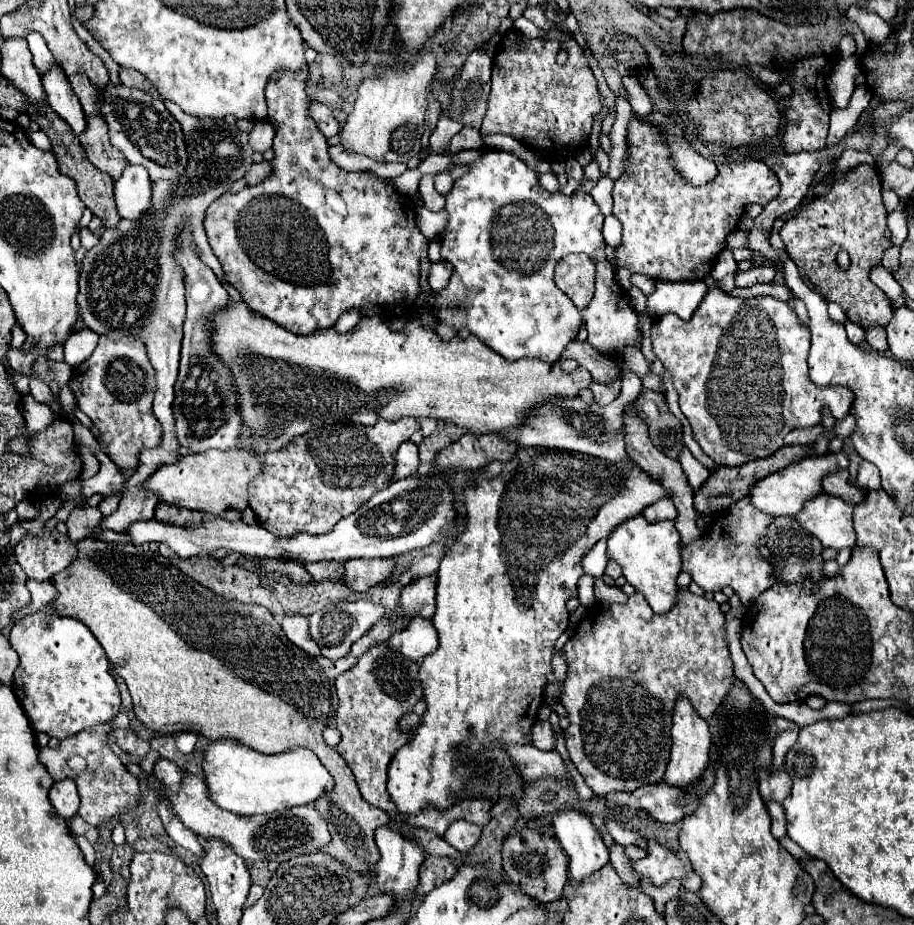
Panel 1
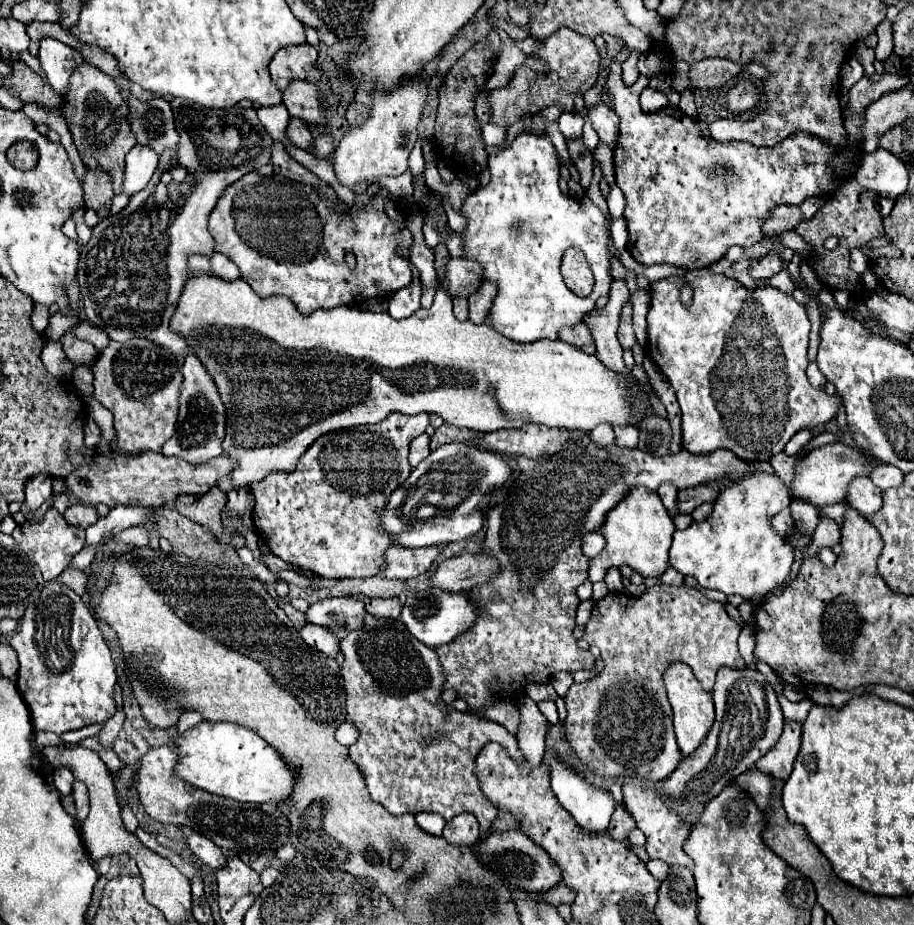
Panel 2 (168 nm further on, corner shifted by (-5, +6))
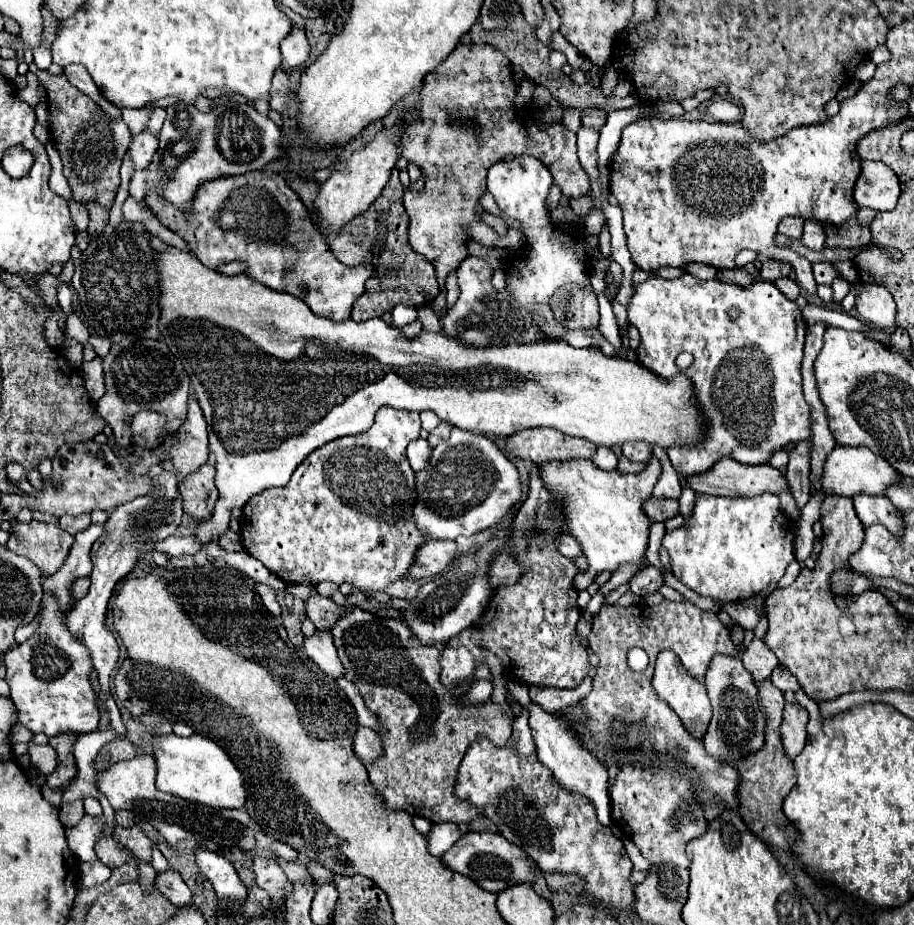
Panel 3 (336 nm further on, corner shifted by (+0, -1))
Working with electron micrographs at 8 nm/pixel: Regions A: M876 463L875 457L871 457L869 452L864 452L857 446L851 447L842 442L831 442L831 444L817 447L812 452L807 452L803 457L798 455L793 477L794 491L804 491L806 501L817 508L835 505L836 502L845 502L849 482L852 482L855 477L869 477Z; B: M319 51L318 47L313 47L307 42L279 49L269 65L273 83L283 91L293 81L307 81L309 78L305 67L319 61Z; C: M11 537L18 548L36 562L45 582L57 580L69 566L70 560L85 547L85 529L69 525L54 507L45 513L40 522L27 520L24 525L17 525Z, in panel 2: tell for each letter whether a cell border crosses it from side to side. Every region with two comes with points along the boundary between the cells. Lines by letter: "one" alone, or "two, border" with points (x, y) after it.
A: one
B: one
C: one

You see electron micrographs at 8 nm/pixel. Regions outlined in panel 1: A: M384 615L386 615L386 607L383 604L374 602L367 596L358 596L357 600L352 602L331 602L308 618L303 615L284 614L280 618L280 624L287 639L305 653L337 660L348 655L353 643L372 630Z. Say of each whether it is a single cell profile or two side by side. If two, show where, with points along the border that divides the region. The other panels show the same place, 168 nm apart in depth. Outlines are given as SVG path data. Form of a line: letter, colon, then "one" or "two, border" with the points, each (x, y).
A: two, border (308, 618), (310, 636), (315, 641), (321, 655)

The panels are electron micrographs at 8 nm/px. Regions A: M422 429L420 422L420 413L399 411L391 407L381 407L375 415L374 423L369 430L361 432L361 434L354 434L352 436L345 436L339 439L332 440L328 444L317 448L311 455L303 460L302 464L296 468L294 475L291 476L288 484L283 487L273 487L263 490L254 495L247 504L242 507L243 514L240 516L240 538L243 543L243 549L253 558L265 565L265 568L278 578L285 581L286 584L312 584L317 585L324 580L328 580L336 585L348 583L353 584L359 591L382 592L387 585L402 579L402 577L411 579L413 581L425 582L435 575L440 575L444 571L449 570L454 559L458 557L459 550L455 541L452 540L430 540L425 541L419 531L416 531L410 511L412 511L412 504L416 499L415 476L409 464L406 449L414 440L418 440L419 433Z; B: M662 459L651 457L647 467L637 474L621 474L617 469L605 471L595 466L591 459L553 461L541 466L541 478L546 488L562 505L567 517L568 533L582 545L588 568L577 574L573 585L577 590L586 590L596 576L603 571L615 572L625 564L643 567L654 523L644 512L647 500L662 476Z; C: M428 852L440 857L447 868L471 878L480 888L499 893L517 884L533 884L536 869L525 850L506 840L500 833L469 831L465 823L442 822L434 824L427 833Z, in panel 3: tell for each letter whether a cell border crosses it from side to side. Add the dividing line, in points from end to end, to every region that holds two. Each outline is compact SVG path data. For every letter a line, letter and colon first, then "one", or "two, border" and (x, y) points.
A: two, border (425, 542), (414, 553), (412, 562), (404, 576)
B: one
C: two, border (470, 831), (454, 844), (439, 856)

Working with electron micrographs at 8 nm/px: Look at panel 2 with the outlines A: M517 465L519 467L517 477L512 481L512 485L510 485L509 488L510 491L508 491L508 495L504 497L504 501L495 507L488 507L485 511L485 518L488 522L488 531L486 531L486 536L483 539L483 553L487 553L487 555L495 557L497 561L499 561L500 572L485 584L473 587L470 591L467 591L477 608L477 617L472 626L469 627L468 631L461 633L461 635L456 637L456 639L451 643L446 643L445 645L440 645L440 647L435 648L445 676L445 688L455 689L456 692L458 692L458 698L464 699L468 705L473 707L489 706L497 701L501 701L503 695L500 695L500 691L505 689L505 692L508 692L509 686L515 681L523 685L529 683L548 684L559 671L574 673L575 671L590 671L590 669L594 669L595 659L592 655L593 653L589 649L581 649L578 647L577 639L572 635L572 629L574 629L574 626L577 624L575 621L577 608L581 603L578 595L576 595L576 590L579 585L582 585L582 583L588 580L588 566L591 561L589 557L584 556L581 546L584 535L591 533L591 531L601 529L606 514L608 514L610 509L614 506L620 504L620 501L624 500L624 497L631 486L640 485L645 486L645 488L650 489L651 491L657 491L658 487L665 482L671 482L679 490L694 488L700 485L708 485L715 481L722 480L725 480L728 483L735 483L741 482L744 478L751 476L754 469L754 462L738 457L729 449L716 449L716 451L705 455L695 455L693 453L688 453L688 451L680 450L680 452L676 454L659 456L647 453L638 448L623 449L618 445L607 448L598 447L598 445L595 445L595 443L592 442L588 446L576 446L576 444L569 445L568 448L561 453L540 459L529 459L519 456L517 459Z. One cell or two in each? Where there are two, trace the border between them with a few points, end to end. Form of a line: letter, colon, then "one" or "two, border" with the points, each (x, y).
A: one

